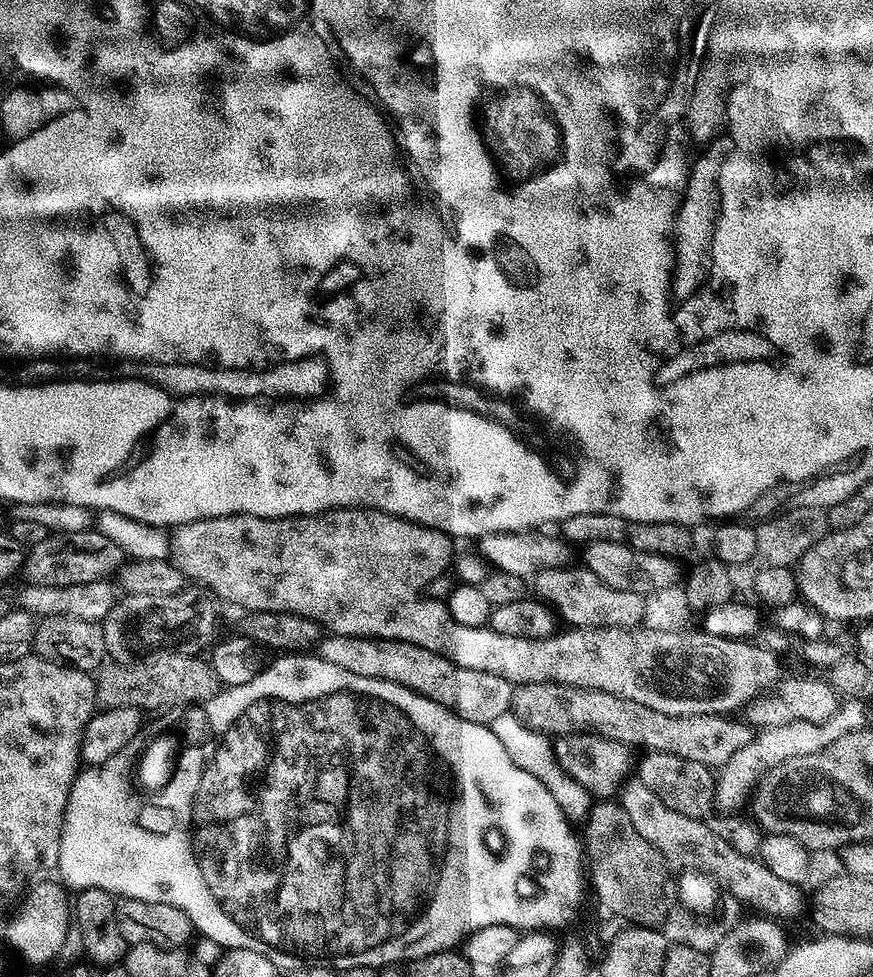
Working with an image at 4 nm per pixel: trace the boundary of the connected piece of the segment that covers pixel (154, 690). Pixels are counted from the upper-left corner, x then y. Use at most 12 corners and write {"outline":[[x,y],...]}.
{"outline":[[199,655],[109,663],[95,677],[101,709],[184,710],[222,685]]}

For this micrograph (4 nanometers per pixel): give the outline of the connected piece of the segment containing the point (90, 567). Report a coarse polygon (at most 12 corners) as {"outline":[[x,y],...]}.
{"outline":[[54,532],[27,553],[33,584],[112,580],[125,567],[106,534]]}

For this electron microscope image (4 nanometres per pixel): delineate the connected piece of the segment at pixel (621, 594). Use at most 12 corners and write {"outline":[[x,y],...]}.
{"outline":[[583,566],[542,570],[535,599],[568,628],[638,628],[645,597]]}

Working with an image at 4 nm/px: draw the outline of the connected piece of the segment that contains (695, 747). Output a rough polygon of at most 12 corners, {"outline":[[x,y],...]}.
{"outline":[[558,682],[515,693],[549,738],[592,732],[721,768],[755,737],[726,714],[670,715]]}

